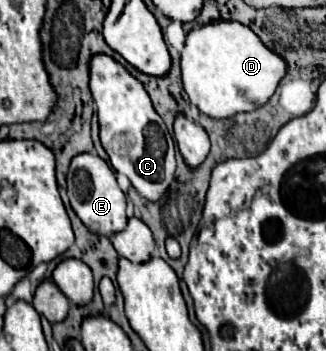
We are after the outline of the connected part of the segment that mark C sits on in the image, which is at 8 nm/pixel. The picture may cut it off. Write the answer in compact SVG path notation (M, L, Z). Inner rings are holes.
M111 56L91 60L91 92L99 110L99 136L115 172L125 174L149 202L159 202L175 176L175 142L155 112L143 84Z

